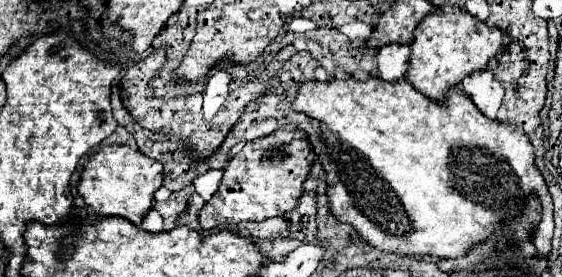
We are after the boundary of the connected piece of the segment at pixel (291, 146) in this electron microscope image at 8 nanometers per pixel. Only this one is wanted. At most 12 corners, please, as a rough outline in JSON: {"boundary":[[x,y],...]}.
{"boundary":[[304,129],[244,143],[200,209],[202,229],[294,209],[310,173]]}

